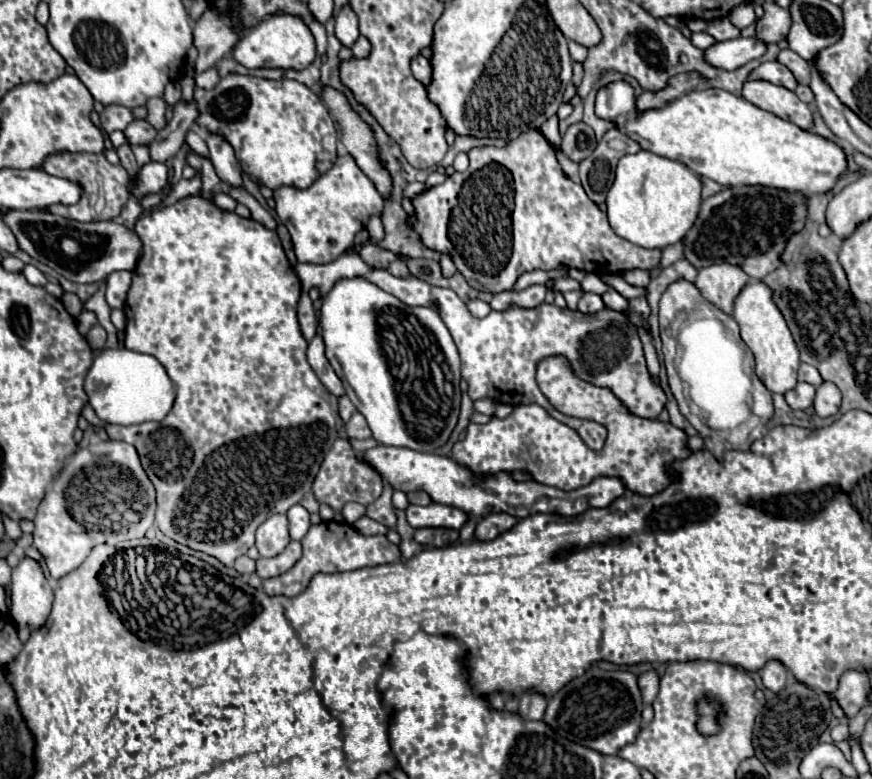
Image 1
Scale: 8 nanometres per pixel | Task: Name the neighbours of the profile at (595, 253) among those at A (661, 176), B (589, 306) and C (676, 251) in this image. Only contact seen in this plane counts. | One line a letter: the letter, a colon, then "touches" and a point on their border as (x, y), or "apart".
A: touches (625, 238)
B: apart
C: touches (659, 258)

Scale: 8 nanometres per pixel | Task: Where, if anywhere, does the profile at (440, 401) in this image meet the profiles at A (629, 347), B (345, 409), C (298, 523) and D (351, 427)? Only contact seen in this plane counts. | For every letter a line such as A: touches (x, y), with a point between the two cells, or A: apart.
A: touches (416, 306)
B: touches (351, 400)
C: apart
D: touches (366, 421)

